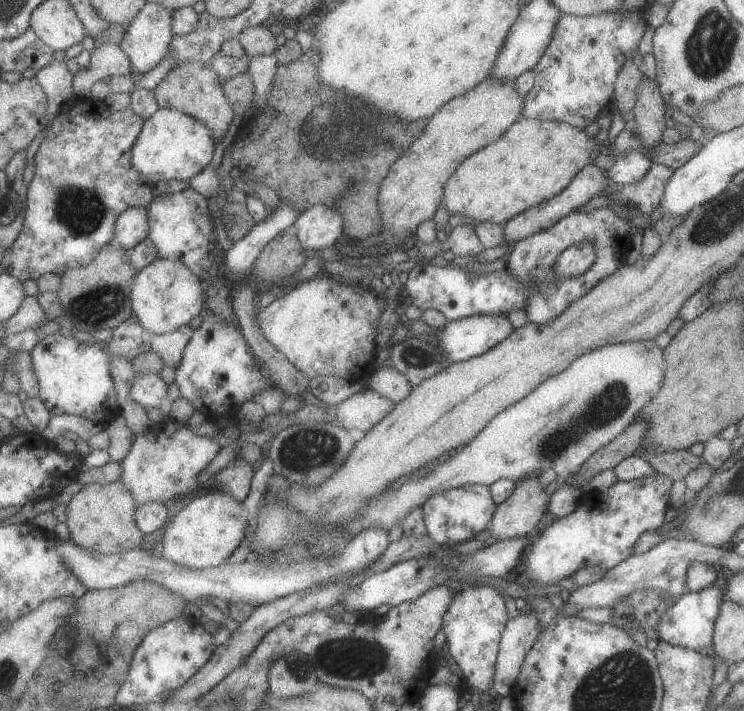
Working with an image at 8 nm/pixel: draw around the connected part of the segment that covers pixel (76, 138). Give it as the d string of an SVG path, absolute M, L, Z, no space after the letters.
M76 96L63 106L36 155L36 173L28 187L25 223L17 240L6 251L3 264L6 272L26 282L40 280L50 273L62 278L70 269L88 266L106 245L116 240L118 221L126 210L134 206L149 208L157 200L155 185L134 166L134 147L146 123L133 107L114 112L106 100L92 96Z

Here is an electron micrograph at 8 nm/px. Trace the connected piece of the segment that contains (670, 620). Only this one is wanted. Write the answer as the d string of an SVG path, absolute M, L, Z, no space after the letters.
M708 586L696 592L688 591L677 597L677 601L666 614L662 614L658 622L659 641L670 642L672 646L682 646L690 650L703 652L708 655L715 654L712 648L713 632L716 619L720 614L720 606L726 600L726 588Z

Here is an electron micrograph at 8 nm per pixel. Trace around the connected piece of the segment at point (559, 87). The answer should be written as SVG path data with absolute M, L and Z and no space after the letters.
M641 11L617 12L614 14L596 14L596 16L574 16L562 13L554 33L554 42L546 56L536 67L536 84L526 97L524 117L544 121L570 123L574 127L586 128L597 119L606 108L614 109L614 82L620 74L620 68L632 59L644 31L648 28Z

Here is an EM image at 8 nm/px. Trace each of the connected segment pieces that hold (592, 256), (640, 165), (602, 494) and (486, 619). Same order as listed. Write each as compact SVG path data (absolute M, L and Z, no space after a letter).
M584 242L572 245L558 257L554 276L556 278L576 278L585 273L594 264L596 258L597 255L590 244Z
M636 150L614 156L612 166L607 169L606 176L620 185L638 184L652 168L652 161Z
M652 474L652 476L640 476L630 482L617 481L610 488L600 491L584 493L579 504L568 514L562 516L553 522L544 532L538 537L530 551L525 557L525 571L519 574L521 581L524 584L534 585L542 584L550 586L550 584L567 583L572 574L577 570L586 567L599 568L602 572L612 569L623 560L634 555L634 544L638 538L648 532L662 527L666 516L666 510L670 507L670 492L674 480L666 474Z
M484 584L458 590L458 596L446 614L444 631L447 635L448 652L463 671L472 688L478 692L494 689L498 660L506 628L510 622L506 596L496 587Z

